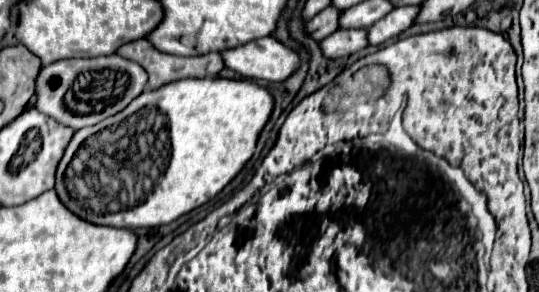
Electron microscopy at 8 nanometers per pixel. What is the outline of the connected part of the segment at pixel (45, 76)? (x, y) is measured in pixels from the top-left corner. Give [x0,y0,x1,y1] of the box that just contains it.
[36,56,148,130]

